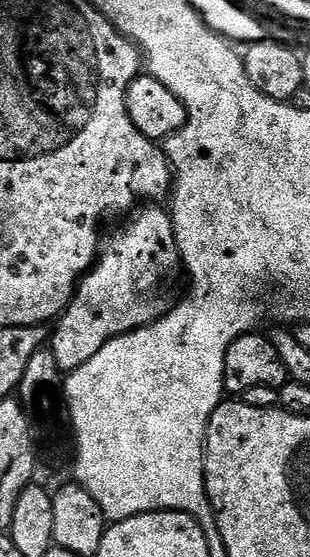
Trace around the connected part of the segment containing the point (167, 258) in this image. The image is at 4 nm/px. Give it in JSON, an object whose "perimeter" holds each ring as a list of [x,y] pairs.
{"perimeter":[[[156,209],[135,215],[131,216],[133,219],[125,227],[118,228],[109,239],[107,236],[103,240],[102,250],[97,254],[95,263],[87,273],[80,276],[67,307],[55,320],[56,328],[50,331],[50,350],[61,372],[67,373],[81,367],[110,340],[150,325],[164,315],[166,304],[160,296],[160,286],[163,285],[164,278],[180,263],[176,234],[172,232],[172,217],[167,210]]]}

